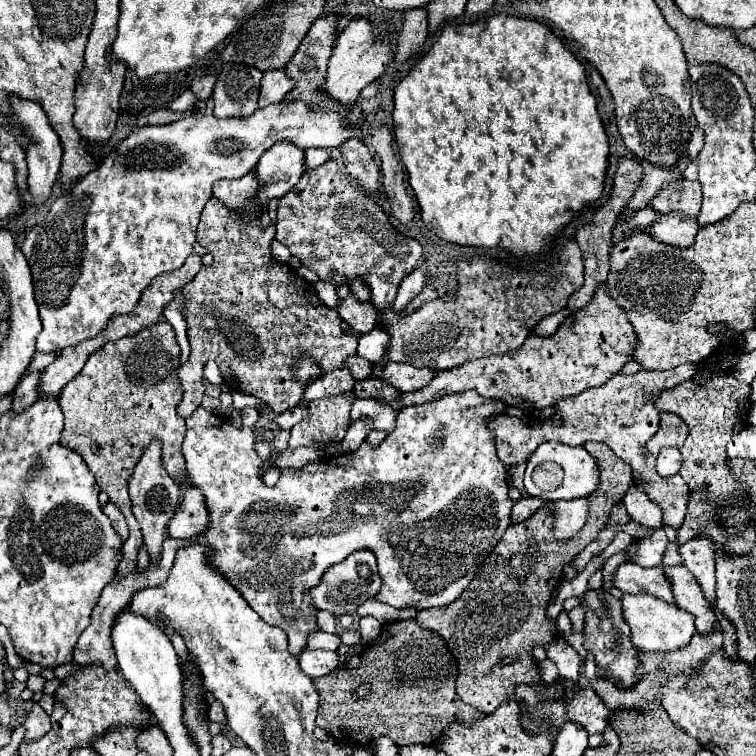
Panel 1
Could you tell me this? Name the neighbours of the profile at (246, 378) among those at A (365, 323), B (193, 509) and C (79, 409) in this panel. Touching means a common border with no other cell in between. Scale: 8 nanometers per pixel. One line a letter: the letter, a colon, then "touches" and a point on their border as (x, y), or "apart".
A: touches (337, 313)
B: apart
C: touches (182, 392)

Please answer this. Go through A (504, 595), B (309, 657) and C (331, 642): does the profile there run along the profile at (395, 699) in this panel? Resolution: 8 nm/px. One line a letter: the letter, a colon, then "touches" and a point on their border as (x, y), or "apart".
A: touches (455, 663)
B: touches (325, 674)
C: apart

